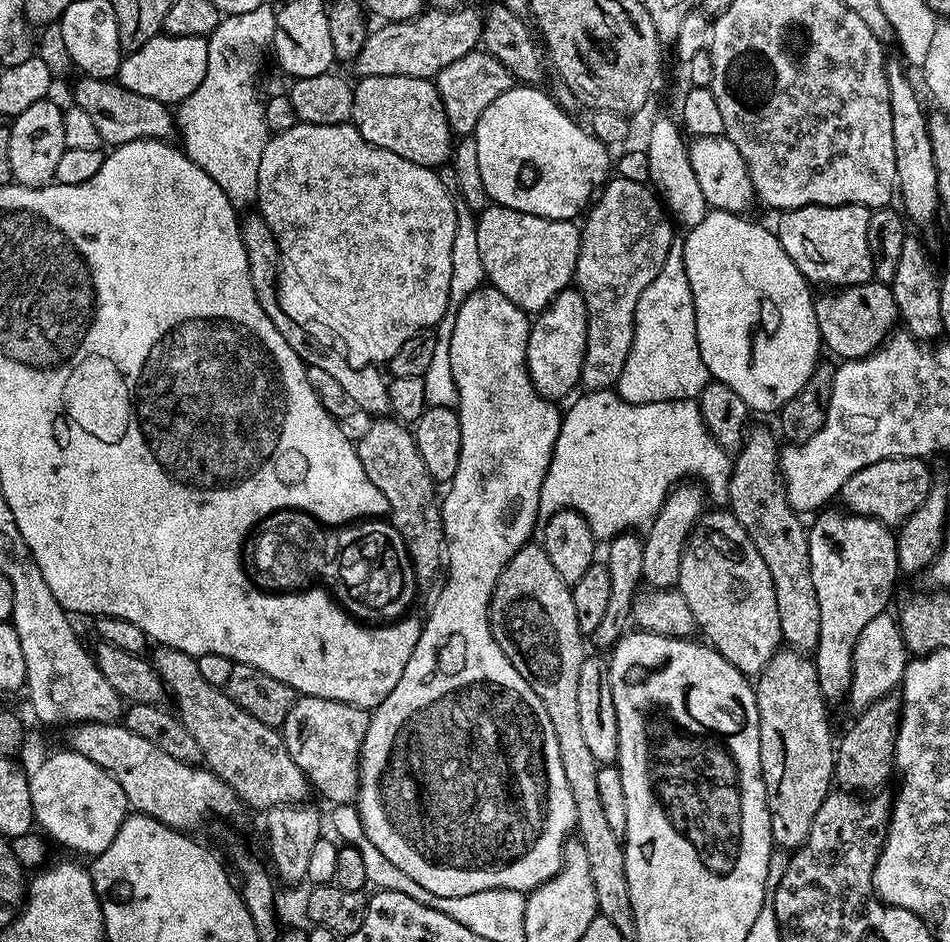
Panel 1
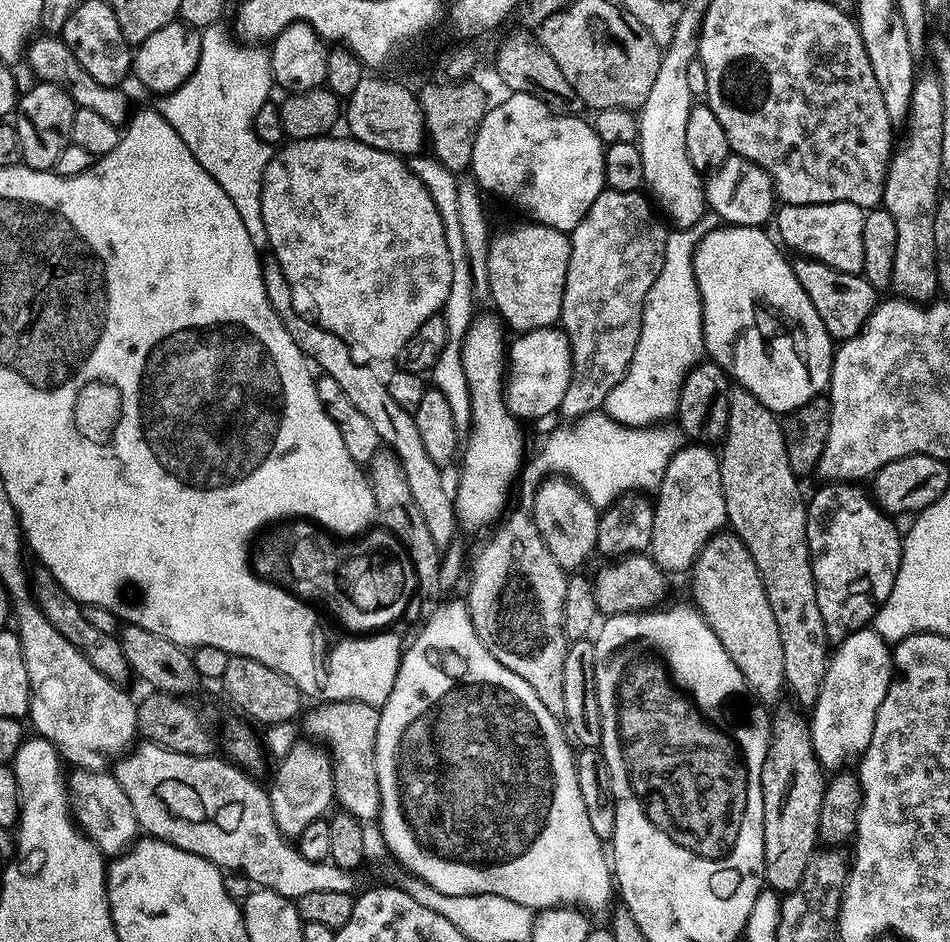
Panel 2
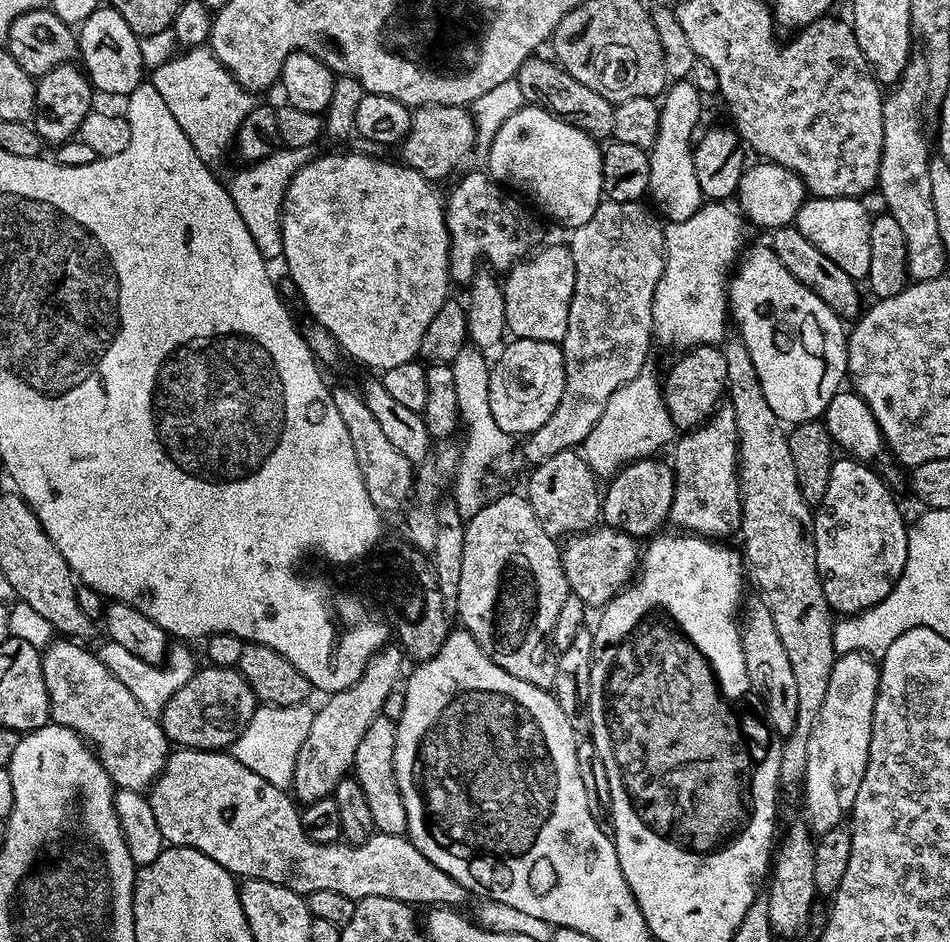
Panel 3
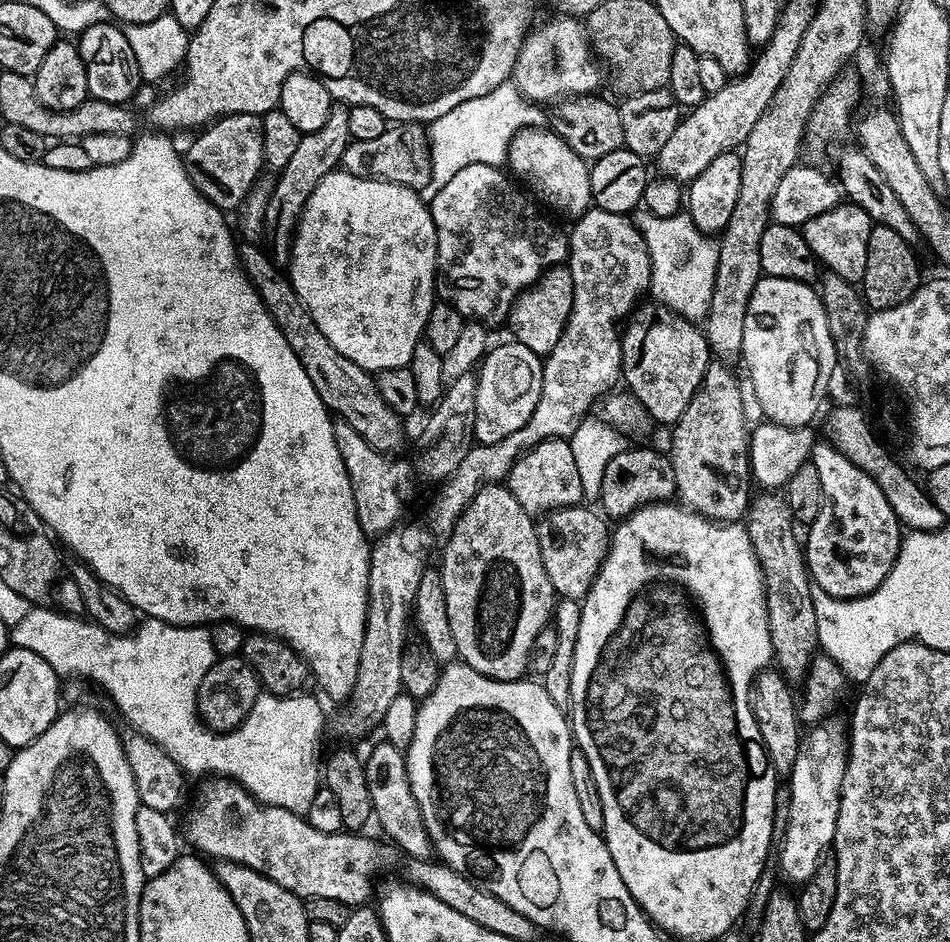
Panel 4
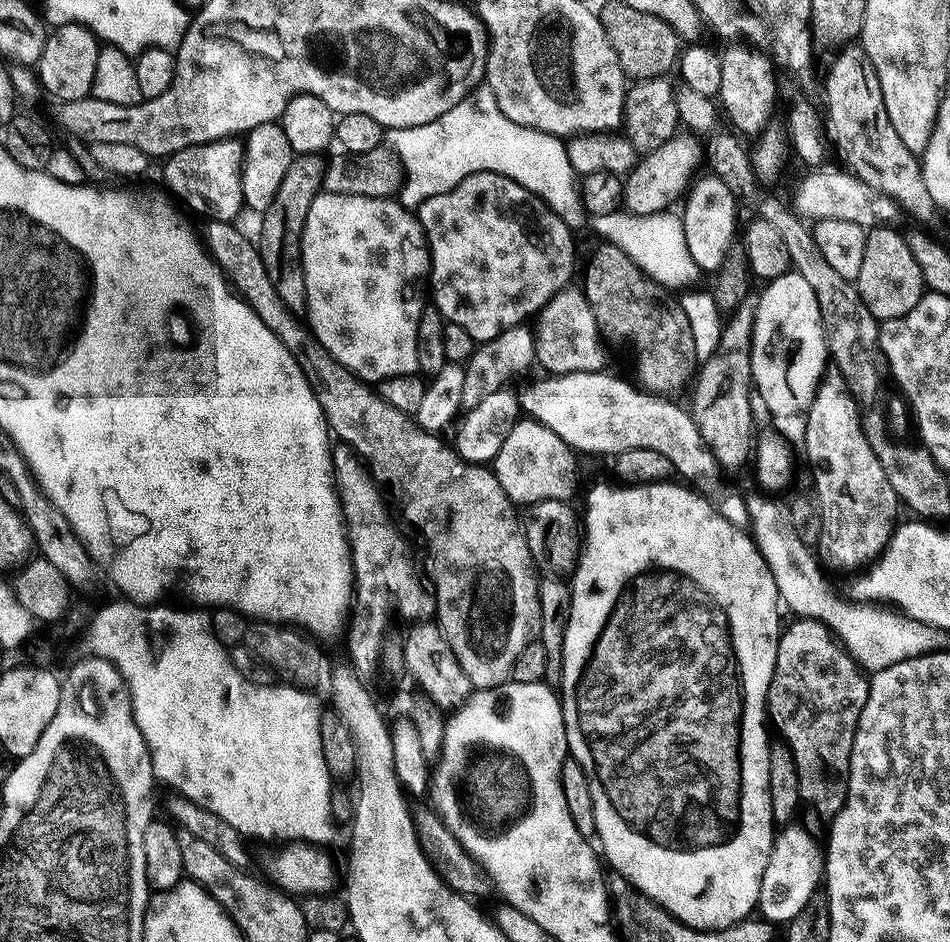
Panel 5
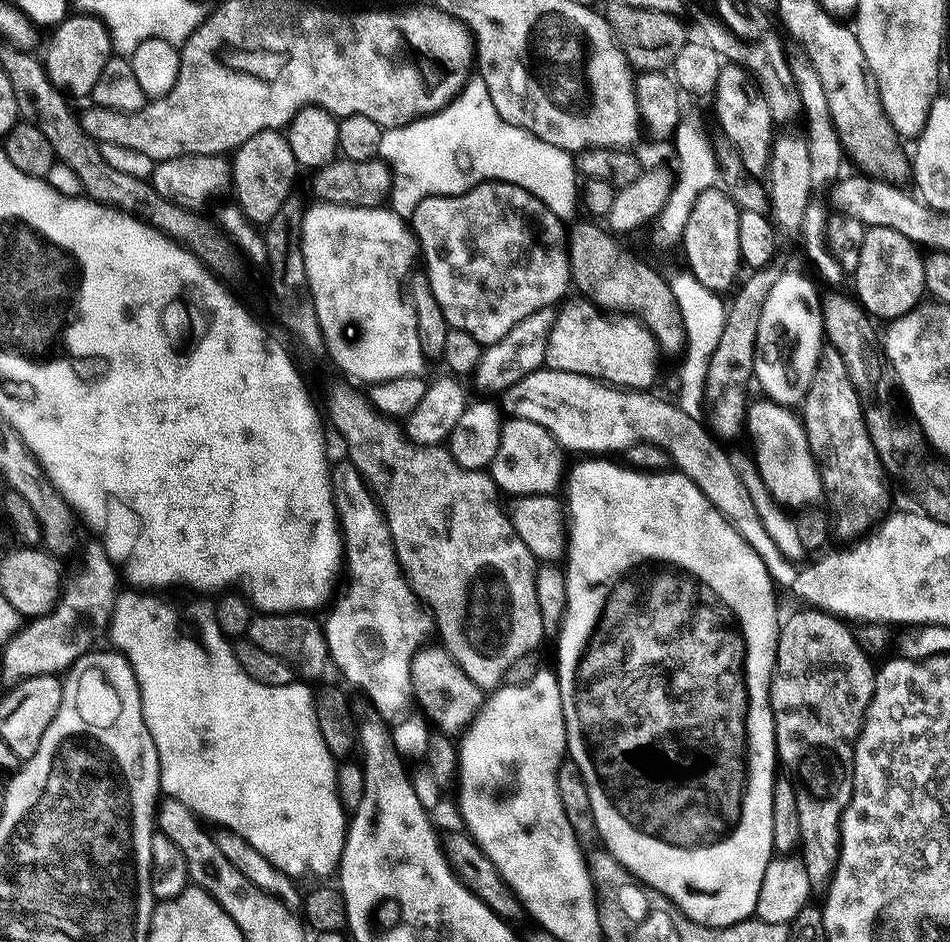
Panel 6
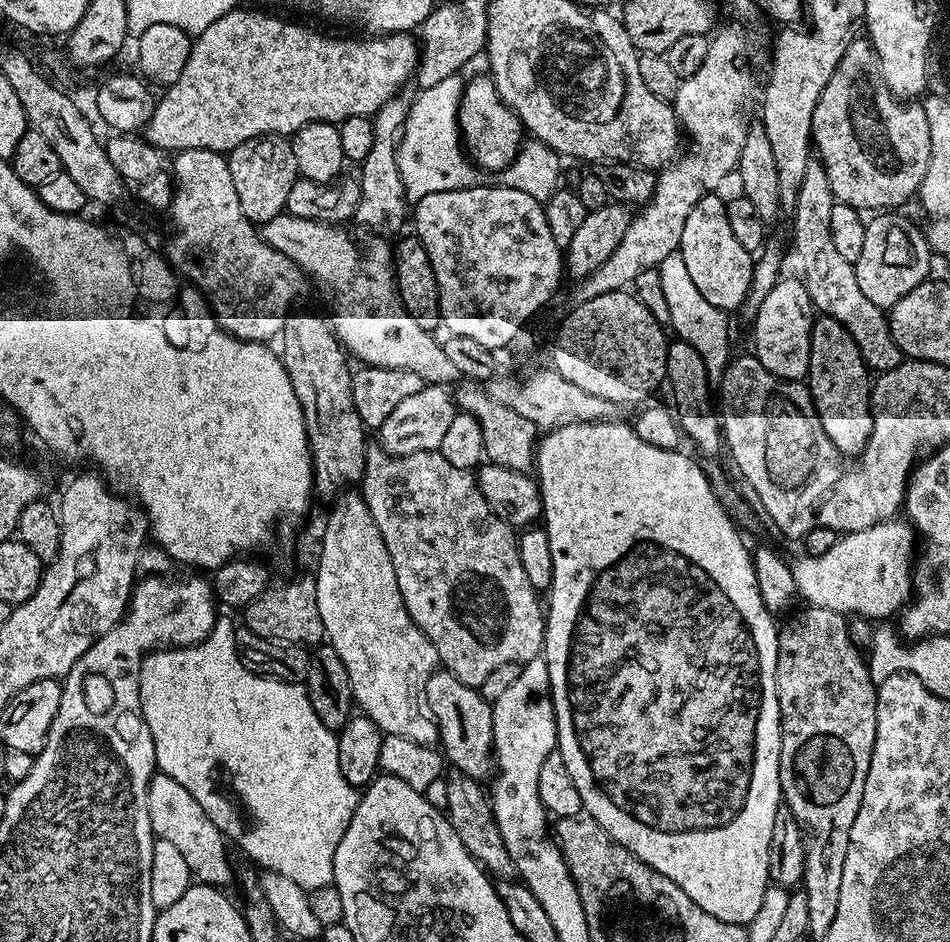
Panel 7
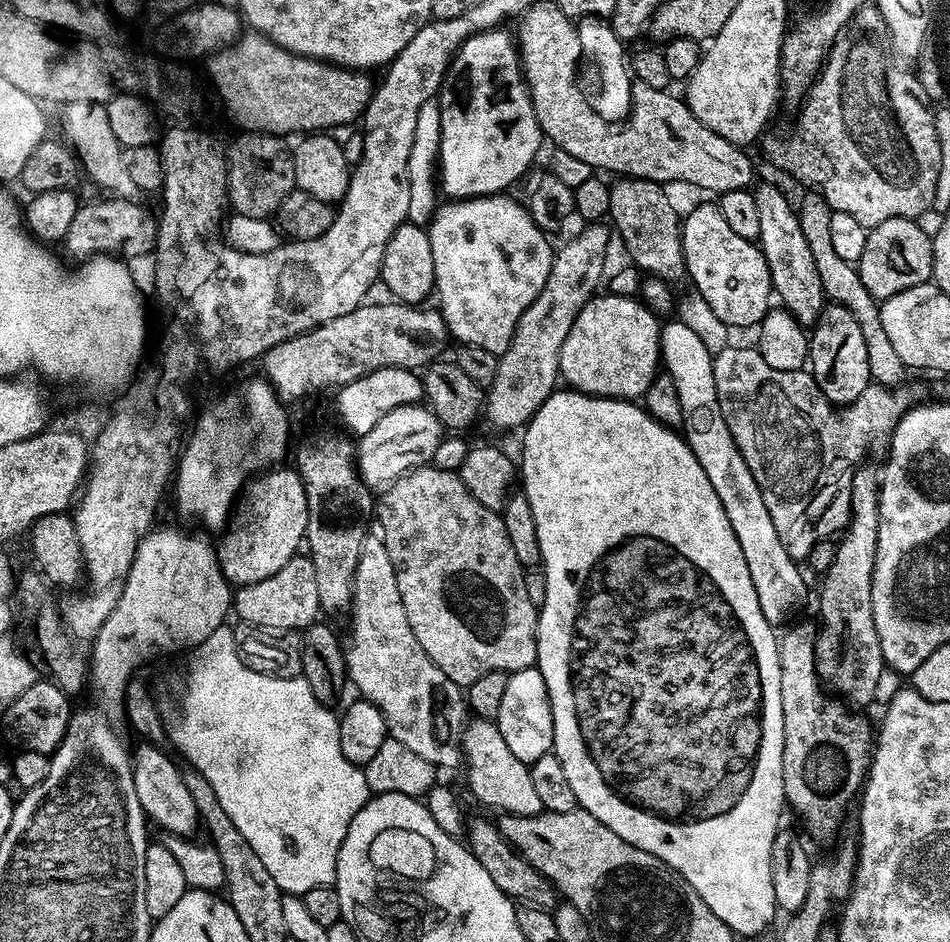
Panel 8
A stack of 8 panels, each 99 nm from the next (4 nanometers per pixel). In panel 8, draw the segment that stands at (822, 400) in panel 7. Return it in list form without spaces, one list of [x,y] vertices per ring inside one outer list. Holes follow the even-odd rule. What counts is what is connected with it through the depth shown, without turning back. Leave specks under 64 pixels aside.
[[[825,303],[810,332],[808,359],[812,376],[834,405],[854,402],[862,390],[873,383],[870,362],[866,362],[866,338],[862,338],[862,326],[858,326],[858,318],[841,304]]]

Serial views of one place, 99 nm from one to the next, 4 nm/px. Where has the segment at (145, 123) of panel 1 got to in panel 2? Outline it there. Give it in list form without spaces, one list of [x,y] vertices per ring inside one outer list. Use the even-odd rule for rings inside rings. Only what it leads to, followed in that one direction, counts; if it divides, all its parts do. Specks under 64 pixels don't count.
[[[40,34],[28,45],[26,53],[26,64],[37,81],[57,84],[68,92],[70,98],[77,108],[95,110],[108,122],[114,122],[118,126],[127,125],[130,119],[130,107],[128,100],[124,97],[123,87],[103,84],[98,78],[90,78],[82,67],[82,62],[74,58],[74,50],[66,46],[66,42],[59,35]]]

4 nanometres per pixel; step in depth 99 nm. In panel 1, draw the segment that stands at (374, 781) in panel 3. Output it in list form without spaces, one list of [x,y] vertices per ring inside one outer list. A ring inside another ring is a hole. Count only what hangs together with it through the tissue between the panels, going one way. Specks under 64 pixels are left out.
[[[300,696],[290,706],[282,725],[282,735],[290,758],[298,762],[309,785],[320,796],[329,800],[329,805],[351,804],[360,787],[360,747],[368,729],[369,713],[353,704],[337,700]]]

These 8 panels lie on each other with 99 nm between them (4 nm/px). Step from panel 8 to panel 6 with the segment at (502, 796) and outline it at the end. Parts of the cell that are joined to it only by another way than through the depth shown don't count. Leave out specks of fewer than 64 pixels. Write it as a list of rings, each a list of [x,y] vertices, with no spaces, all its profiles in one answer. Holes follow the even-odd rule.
[[[423,648],[416,653],[411,666],[411,684],[417,705],[420,704],[427,715],[424,716],[432,724],[434,722],[441,733],[451,738],[457,737],[458,733],[461,735],[475,721],[486,699],[483,689],[462,671],[443,648]]]

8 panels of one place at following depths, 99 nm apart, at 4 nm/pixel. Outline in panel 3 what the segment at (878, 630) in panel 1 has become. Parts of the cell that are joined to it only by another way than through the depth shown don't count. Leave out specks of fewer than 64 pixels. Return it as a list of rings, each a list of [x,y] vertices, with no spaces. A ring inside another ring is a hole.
[[[846,652],[835,657],[830,670],[829,686],[826,698],[818,712],[817,720],[810,731],[809,745],[806,748],[806,770],[802,781],[804,790],[804,812],[806,823],[813,833],[828,832],[837,827],[843,816],[847,817],[856,801],[858,786],[862,786],[862,774],[866,774],[866,762],[870,754],[870,730],[874,702],[878,692],[880,670],[877,661],[863,652]]]

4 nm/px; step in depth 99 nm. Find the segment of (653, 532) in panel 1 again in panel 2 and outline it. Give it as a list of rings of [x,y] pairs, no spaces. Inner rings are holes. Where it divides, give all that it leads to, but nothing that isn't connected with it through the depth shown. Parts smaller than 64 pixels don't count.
[[[688,442],[670,458],[666,474],[654,496],[654,538],[650,555],[652,561],[666,574],[687,573],[696,556],[717,532],[728,524],[726,494],[720,469],[720,457],[703,443]]]

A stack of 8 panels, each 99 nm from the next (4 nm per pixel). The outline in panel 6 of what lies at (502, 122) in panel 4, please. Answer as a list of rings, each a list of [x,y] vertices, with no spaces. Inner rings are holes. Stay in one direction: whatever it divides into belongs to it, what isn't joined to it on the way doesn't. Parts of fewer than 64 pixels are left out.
[[[479,74],[469,75],[463,88],[445,108],[398,128],[385,128],[379,159],[392,171],[390,207],[405,218],[414,214],[422,198],[457,196],[488,180],[522,186],[522,190],[534,194],[534,198],[538,198],[559,220],[571,221],[577,215],[576,208],[578,212],[578,169],[573,153],[565,152],[558,146],[550,146],[550,142],[542,142],[542,138],[506,122],[502,114],[494,110],[494,102],[490,102],[490,90],[486,90],[486,82]]]

